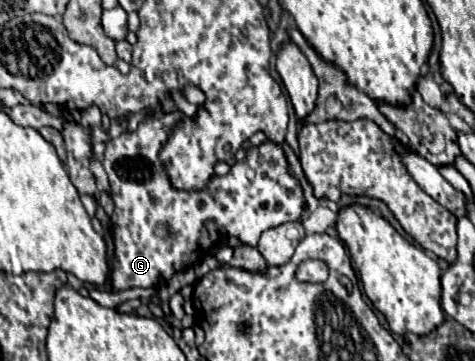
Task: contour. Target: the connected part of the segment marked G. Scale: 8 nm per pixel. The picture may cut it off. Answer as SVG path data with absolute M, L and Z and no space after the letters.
M178 112L166 114L162 120L148 118L132 134L120 134L110 140L104 150L104 168L110 178L110 196L114 200L114 214L110 218L114 234L114 270L112 286L114 290L126 288L150 288L162 286L176 272L182 272L188 266L194 266L204 258L218 242L228 236L240 238L244 244L258 244L262 232L276 228L280 224L300 220L304 210L304 196L298 180L288 172L284 152L278 144L266 142L246 152L244 162L232 166L226 176L214 176L202 192L182 192L170 186L166 172L160 166L158 150L168 140L170 128L180 120Z

